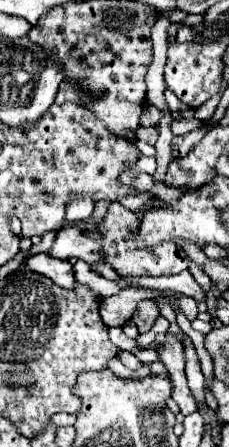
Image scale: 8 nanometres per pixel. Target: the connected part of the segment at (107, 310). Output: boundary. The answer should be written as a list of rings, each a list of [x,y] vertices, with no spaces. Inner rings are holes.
[[[120,290],[115,295],[107,297],[100,305],[99,313],[103,322],[108,327],[120,327],[134,314],[136,304],[144,298],[160,296],[162,292],[146,292],[146,290]]]

